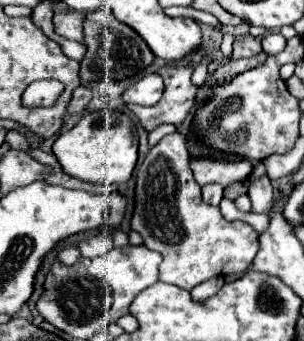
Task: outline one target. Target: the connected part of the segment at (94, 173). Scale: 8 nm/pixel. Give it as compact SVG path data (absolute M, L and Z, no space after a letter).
M99 110L85 114L77 126L57 136L53 154L63 172L73 178L97 184L125 184L131 178L138 160L139 145L133 130L133 122L125 112Z

